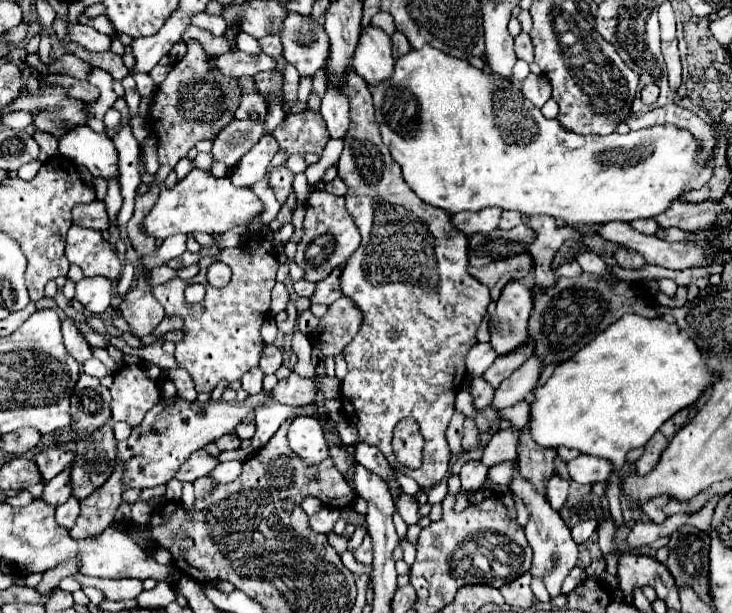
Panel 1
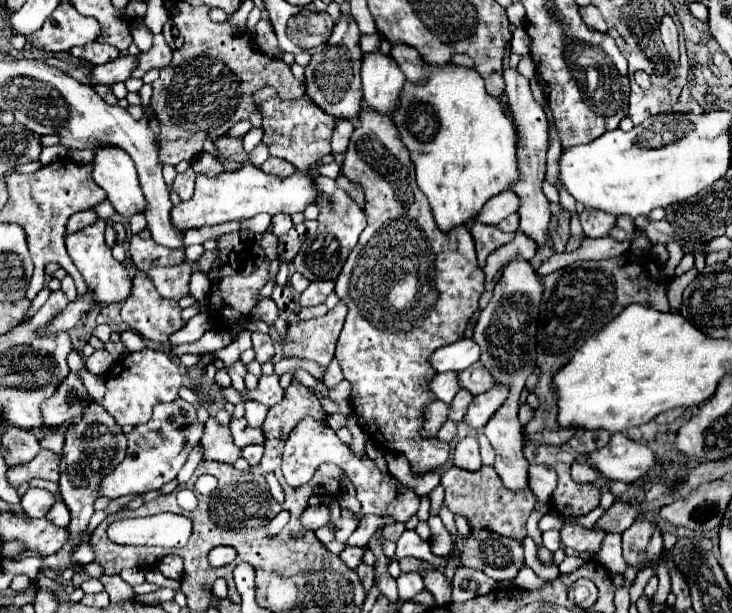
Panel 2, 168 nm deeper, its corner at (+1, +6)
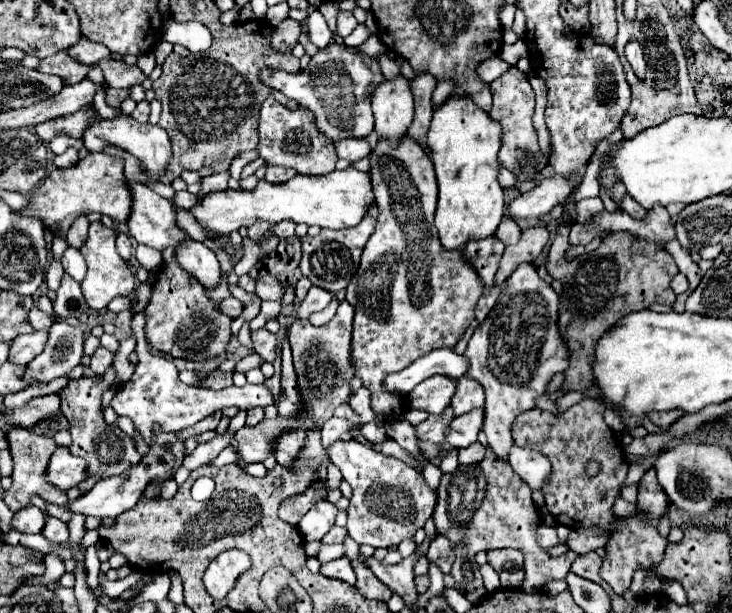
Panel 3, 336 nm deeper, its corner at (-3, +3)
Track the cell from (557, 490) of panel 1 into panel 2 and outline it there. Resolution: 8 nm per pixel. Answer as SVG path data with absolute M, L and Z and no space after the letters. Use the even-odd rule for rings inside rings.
M530 464L528 466L528 486L530 486L532 494L538 500L548 502L550 494L556 488L556 472L554 472L554 468L550 468L546 464Z

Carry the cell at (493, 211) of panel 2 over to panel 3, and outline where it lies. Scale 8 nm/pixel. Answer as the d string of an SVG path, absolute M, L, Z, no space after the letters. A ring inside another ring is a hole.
M552 175L542 185L536 185L534 189L520 193L516 199L512 199L506 205L506 215L510 219L542 217L550 213L556 205L562 205L564 199L570 195L572 187L574 183L570 179L564 179L562 175Z

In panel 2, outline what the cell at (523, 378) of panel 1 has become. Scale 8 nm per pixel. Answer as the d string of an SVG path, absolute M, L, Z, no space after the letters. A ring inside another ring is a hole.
M494 386L486 394L480 394L478 398L474 398L470 402L470 406L466 408L466 414L464 414L464 422L474 430L484 428L486 422L490 420L490 416L494 414L494 410L498 410L498 406L504 400L506 400L506 388Z

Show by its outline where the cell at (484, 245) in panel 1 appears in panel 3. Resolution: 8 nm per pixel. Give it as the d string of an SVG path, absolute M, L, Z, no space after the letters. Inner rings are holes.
M484 237L482 241L468 241L464 247L464 257L476 267L482 283L492 287L494 273L498 269L498 261L502 257L504 245L494 237Z

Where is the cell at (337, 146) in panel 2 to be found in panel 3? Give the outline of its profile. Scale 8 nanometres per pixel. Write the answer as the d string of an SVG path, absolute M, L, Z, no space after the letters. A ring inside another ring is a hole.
M348 137L348 139L342 139L342 141L336 143L336 151L338 151L340 159L348 159L350 163L354 163L354 161L360 161L360 159L368 157L372 149L370 149L366 139Z

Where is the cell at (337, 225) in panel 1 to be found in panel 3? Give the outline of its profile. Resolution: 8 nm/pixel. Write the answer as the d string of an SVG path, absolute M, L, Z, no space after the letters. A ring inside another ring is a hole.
M366 215L356 227L340 229L340 231L322 229L316 237L306 235L302 239L302 261L300 261L302 275L306 275L316 287L322 287L330 293L336 293L336 291L344 289L350 283L356 269L358 269L362 249L364 249L368 237L374 231L374 225L376 225L376 221Z

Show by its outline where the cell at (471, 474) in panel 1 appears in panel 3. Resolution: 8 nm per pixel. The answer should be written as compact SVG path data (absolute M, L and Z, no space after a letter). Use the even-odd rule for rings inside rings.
M478 441L472 443L466 449L458 449L458 461L460 461L460 465L478 463L478 461L482 461L482 457L484 457L484 447Z

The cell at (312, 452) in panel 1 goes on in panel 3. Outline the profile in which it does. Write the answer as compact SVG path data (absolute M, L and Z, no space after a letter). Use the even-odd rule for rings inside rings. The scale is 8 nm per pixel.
M334 441L328 447L330 461L342 471L350 483L354 495L348 507L348 535L358 545L390 547L398 545L406 537L414 537L416 529L424 527L436 505L436 493L424 483L420 473L408 467L404 461L386 457L376 449L364 447L362 443Z

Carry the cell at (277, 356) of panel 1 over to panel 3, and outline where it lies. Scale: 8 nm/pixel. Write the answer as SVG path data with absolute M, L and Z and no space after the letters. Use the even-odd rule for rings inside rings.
M258 329L256 333L252 333L252 343L254 343L254 351L268 363L274 363L276 359L276 335L268 333L266 329Z

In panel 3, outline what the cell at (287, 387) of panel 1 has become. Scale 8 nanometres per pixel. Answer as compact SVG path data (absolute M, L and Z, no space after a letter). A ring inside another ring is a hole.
M134 313L132 329L134 329L134 337L138 339L138 345L136 345L138 363L136 363L134 375L130 377L128 383L122 385L122 389L114 395L110 405L114 407L114 411L118 415L128 415L148 443L150 443L152 429L156 425L160 425L164 431L180 431L180 429L196 425L198 421L202 421L204 417L208 417L216 411L222 411L222 409L232 407L232 405L238 407L238 409L254 409L254 407L268 407L268 405L276 403L276 399L274 399L274 395L272 395L272 391L268 389L266 383L244 385L244 387L230 385L230 387L220 389L220 391L184 385L176 375L174 361L164 357L164 355L154 355L150 351L148 341L146 341L140 327L144 327L144 315Z

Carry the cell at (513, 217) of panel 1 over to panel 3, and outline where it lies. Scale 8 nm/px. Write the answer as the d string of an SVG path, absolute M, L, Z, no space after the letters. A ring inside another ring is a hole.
M502 219L502 225L498 225L496 229L496 237L504 243L504 245L514 245L520 241L520 227L516 225L514 219Z

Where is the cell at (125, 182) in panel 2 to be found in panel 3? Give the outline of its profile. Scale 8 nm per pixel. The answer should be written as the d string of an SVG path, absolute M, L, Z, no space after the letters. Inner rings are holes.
M126 179L126 187L134 197L132 213L128 217L130 237L136 243L144 243L158 251L178 245L186 233L176 225L170 201L134 179Z

